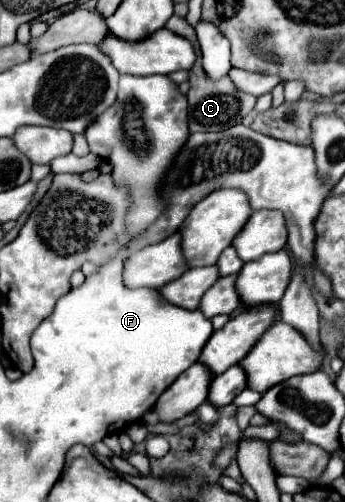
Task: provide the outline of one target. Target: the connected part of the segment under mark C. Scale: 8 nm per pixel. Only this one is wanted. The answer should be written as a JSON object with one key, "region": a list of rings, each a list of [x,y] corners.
{"region":[[[199,62],[191,68],[189,82],[191,82],[191,90],[187,98],[189,98],[189,130],[191,132],[217,132],[217,130],[231,128],[239,124],[253,110],[257,102],[255,96],[237,90],[229,76],[223,76],[221,80],[207,78]]]}

